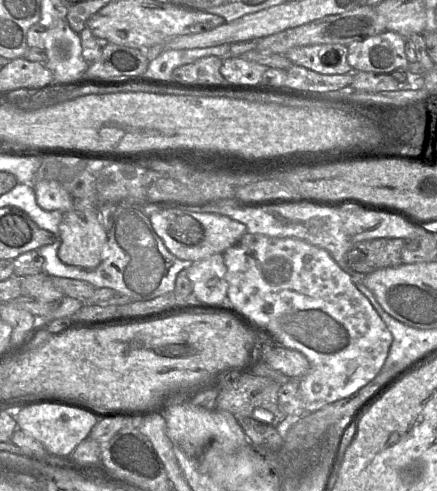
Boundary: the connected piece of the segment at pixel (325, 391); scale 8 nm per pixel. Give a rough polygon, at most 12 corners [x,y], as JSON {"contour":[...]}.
{"contour":[[246,233],[229,304],[297,350],[306,413],[380,372],[392,333],[326,250]]}

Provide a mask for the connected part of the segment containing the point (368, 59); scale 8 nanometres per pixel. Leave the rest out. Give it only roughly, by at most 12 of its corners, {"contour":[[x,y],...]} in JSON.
{"contour":[[392,31],[347,45],[353,71],[406,70],[404,37]]}

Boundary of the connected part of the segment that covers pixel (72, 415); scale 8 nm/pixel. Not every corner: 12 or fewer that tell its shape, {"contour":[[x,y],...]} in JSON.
{"contour":[[58,403],[14,406],[18,428],[70,457],[98,418]]}

